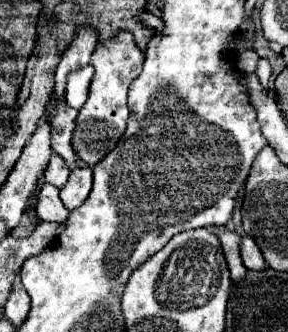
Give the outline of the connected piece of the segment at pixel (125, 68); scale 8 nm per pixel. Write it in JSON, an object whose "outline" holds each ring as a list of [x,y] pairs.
{"outline":[[[121,30],[113,38],[97,42],[91,54],[91,66],[95,68],[95,74],[89,86],[89,98],[79,110],[79,116],[75,120],[77,126],[75,126],[71,144],[81,162],[95,166],[109,150],[113,150],[113,146],[117,144],[117,140],[127,128],[127,116],[129,116],[127,88],[133,82],[133,78],[137,78],[137,74],[141,72],[143,54],[141,50],[137,50],[133,34],[129,34],[127,30]]]}

